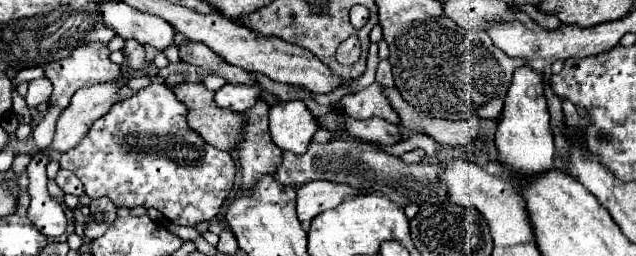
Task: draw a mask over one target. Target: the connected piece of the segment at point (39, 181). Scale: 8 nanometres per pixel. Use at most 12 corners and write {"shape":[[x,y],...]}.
{"shape":[[38,152],[30,166],[27,215],[44,235],[66,232],[66,216],[46,190],[48,156]]}

